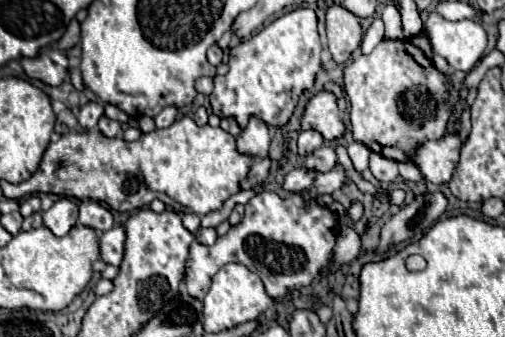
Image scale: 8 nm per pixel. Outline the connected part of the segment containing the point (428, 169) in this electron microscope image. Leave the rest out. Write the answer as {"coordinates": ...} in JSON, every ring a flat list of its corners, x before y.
{"coordinates":[[445,135,441,141,427,141,421,145,413,163,421,169,427,181,443,185,453,179,455,167,459,163,459,149,461,139,455,135]]}

